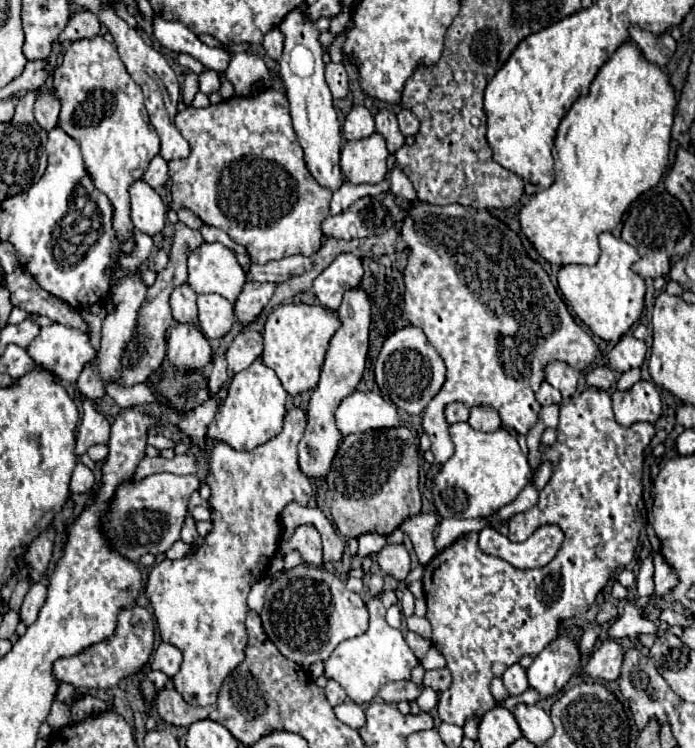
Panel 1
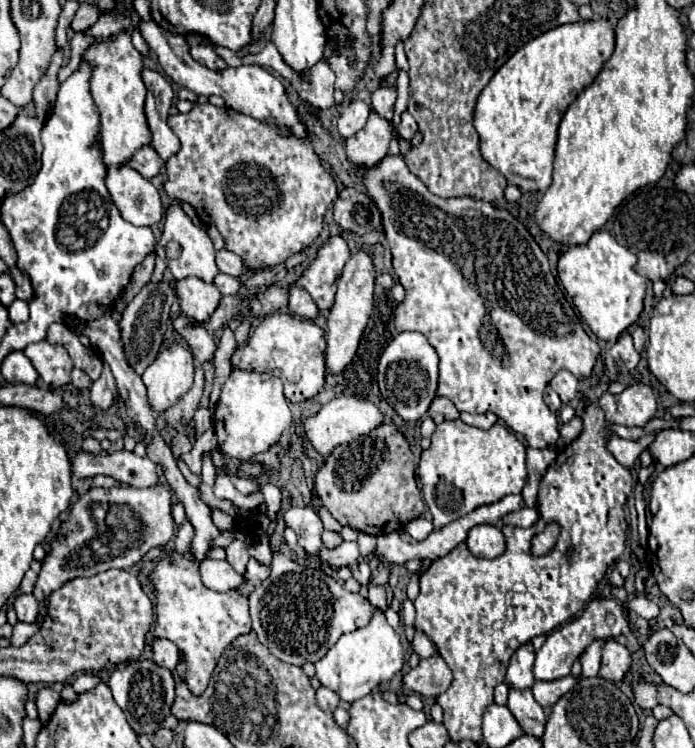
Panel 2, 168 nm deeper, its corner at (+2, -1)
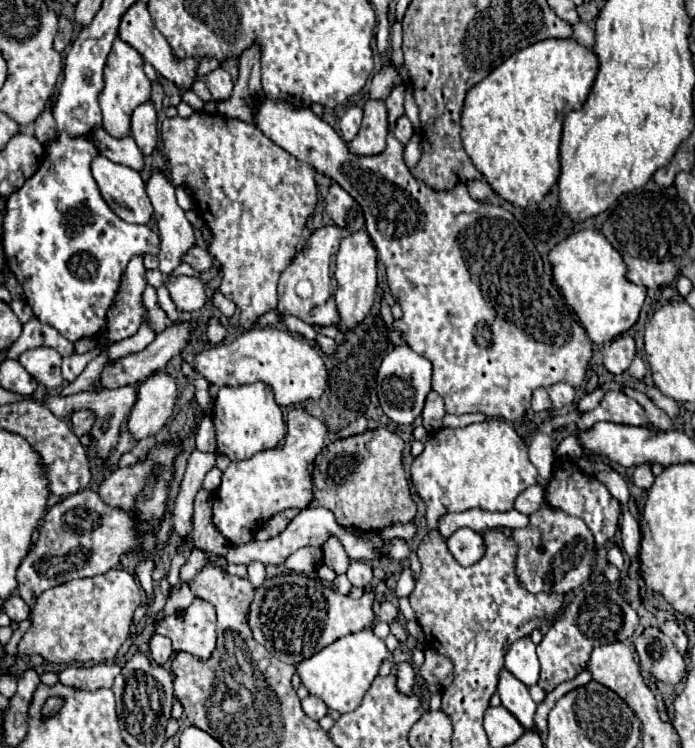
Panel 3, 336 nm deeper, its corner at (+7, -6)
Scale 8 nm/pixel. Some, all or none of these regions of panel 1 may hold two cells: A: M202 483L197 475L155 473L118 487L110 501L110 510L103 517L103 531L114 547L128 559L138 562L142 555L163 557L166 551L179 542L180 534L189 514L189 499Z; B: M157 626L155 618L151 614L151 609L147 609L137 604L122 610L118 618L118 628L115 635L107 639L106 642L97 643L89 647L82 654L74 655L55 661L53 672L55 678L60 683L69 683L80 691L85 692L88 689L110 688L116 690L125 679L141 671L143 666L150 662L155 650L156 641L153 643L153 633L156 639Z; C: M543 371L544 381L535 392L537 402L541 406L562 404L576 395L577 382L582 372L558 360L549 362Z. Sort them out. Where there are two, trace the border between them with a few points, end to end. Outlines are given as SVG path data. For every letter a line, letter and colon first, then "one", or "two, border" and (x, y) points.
A: one
B: one
C: two, border (544, 381), (548, 382), (560, 393), (563, 402)

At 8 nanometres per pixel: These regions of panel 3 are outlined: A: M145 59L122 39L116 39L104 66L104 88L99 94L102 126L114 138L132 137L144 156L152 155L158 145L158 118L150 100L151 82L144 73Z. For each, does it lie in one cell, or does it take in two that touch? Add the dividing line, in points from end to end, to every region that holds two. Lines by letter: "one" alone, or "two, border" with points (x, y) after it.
A: two, border (149, 100), (142, 102), (132, 111), (130, 118), (131, 135)

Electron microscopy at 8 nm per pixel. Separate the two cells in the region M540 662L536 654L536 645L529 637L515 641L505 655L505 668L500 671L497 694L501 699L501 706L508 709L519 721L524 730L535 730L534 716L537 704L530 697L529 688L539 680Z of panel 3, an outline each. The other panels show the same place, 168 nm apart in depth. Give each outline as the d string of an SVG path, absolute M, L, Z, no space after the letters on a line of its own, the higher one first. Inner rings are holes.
M529 637L515 641L505 655L505 668L526 687L533 687L539 680L540 662L536 645Z
M506 668L500 671L497 694L500 696L501 706L516 717L524 730L535 730L537 704L530 697L529 687L516 679Z

